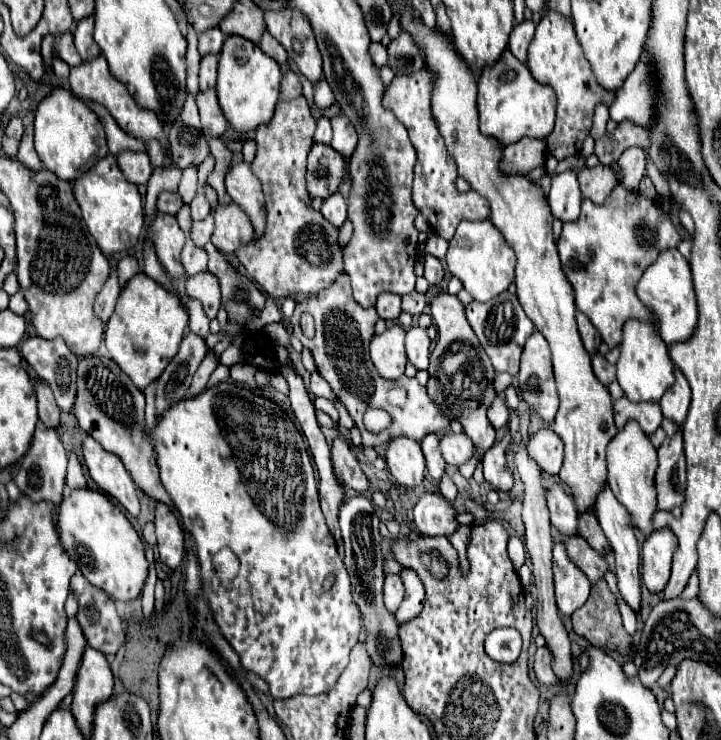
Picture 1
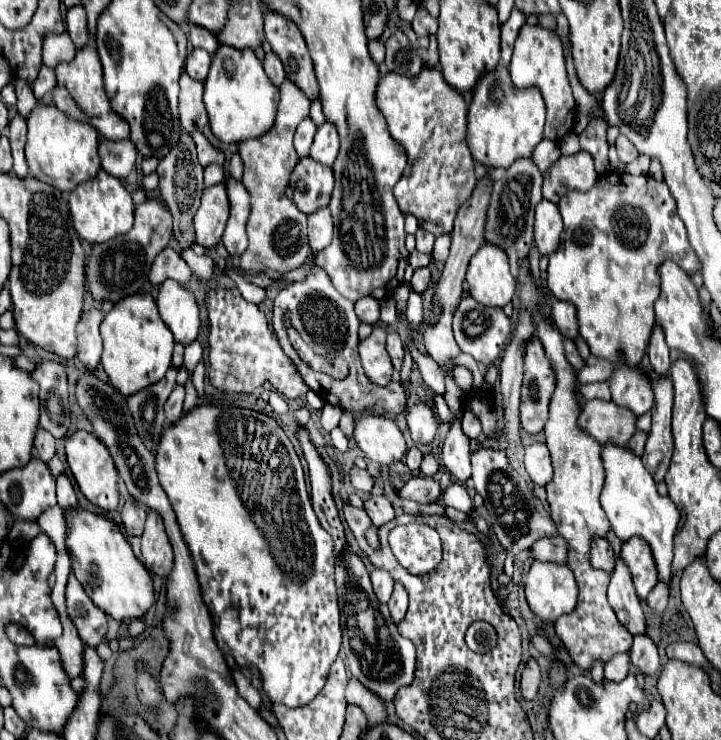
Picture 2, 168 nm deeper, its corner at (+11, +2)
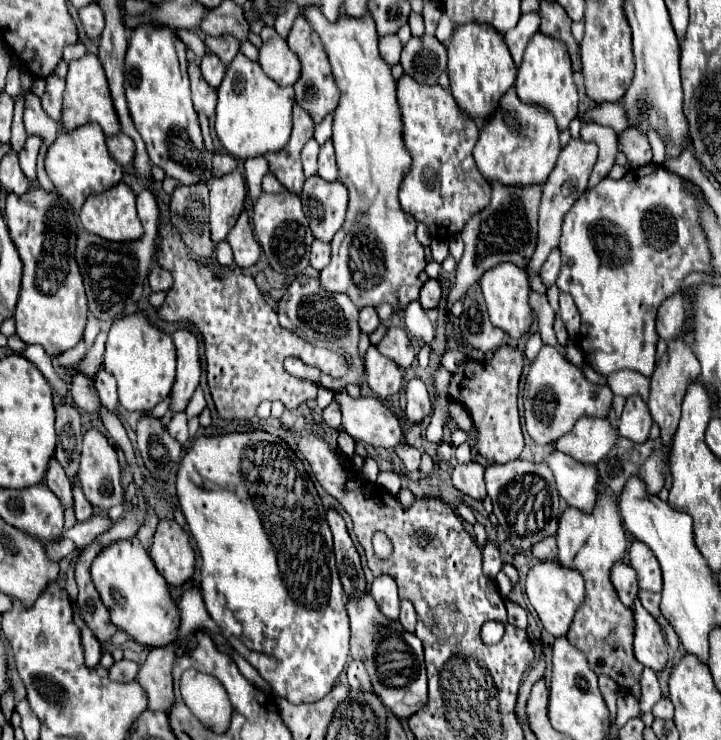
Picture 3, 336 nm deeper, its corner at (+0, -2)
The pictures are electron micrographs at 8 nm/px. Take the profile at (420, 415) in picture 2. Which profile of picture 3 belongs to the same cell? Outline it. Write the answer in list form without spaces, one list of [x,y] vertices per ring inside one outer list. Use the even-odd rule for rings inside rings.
[[[412,378],[404,382],[404,392],[406,392],[406,418],[412,420],[414,424],[420,424],[430,410],[430,396],[426,392],[426,386],[422,380]]]

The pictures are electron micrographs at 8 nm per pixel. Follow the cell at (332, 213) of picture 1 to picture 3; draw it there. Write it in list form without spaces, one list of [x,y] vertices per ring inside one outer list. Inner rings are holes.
[[[314,240],[310,246],[310,266],[314,270],[322,270],[330,262],[330,244],[320,244],[320,240]]]

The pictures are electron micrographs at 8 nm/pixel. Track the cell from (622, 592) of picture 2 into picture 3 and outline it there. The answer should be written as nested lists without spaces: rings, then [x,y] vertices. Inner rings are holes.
[[[636,600],[634,604],[634,620],[636,620],[636,634],[634,634],[636,660],[658,674],[664,670],[668,662],[664,632],[660,630],[652,614],[642,608],[640,600]]]

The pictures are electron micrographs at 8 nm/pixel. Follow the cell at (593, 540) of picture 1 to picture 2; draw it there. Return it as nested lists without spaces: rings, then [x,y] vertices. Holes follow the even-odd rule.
[[[593,536],[591,538],[591,564],[599,570],[611,572],[613,570],[613,560],[615,560],[615,552],[613,552],[611,544],[607,542],[607,538]]]

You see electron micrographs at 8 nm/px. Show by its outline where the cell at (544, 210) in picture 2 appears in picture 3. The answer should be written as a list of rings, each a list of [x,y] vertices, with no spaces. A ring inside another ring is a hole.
[[[552,250],[550,256],[546,258],[546,262],[540,268],[540,280],[546,288],[550,288],[556,282],[556,276],[560,272],[560,252]]]

